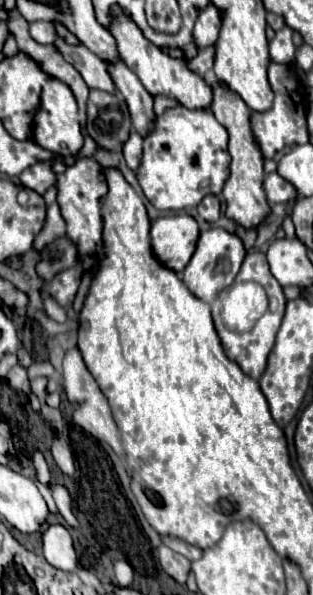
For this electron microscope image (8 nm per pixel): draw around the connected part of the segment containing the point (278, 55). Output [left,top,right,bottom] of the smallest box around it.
[269,26,295,64]

